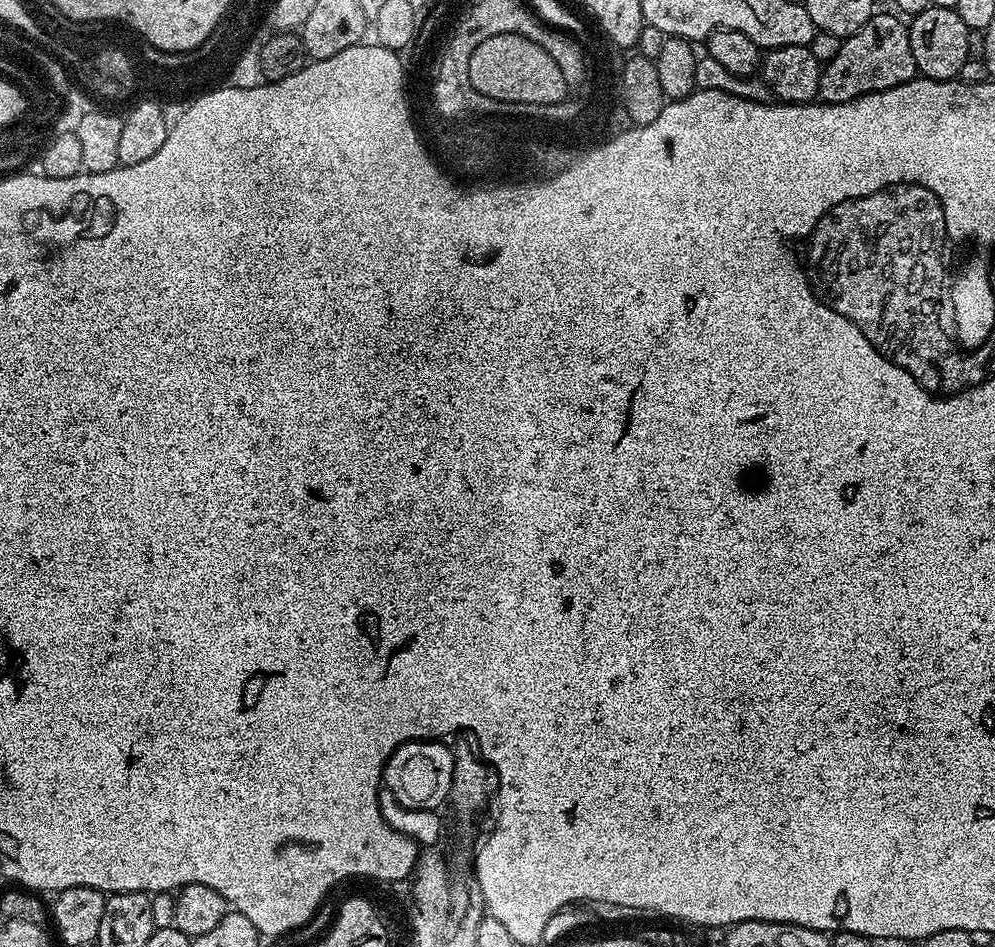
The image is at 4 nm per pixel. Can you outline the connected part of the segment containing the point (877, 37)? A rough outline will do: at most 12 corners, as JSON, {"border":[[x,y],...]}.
{"border":[[877,11],[820,69],[819,99],[917,79],[908,24]]}

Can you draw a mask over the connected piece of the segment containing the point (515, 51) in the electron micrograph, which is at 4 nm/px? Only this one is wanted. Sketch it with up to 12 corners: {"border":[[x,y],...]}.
{"border":[[516,33],[470,52],[479,94],[556,100],[568,85],[542,46]]}

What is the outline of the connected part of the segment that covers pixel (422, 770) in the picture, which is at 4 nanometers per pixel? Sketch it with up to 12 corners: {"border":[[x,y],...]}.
{"border":[[412,741],[387,760],[383,787],[410,809],[439,809],[453,786],[443,741]]}

